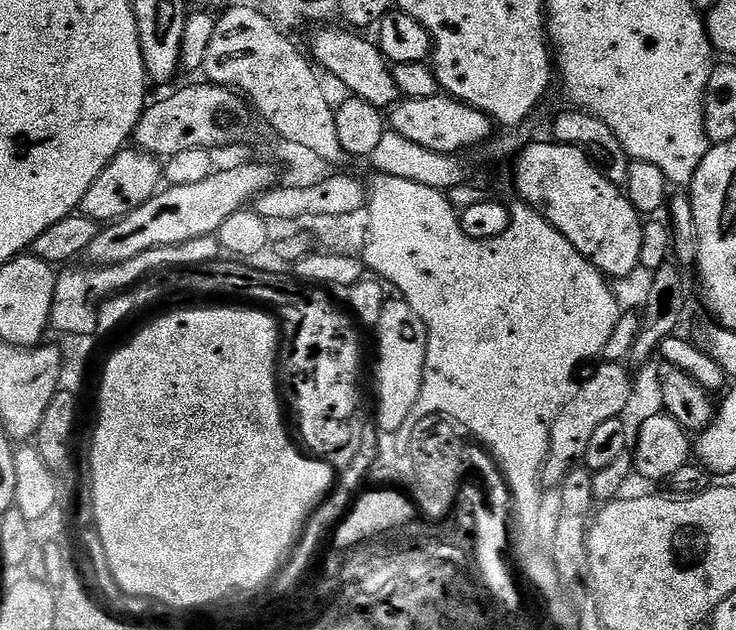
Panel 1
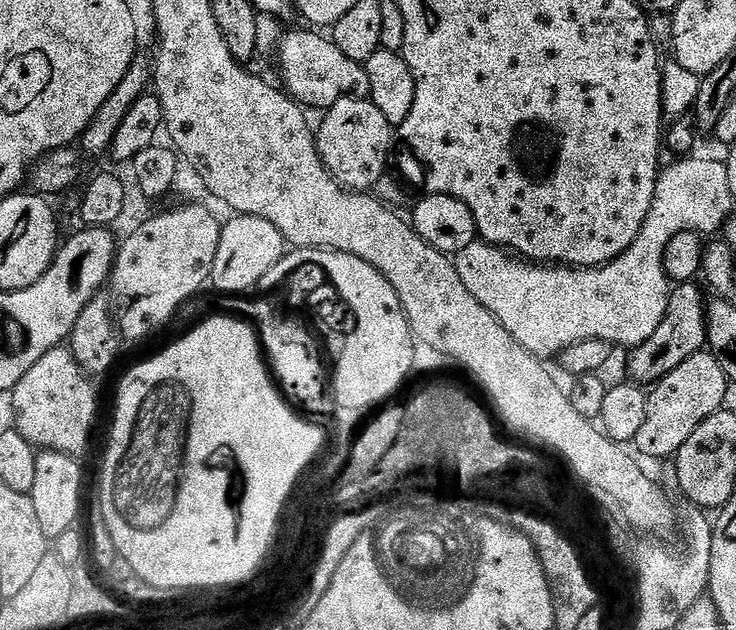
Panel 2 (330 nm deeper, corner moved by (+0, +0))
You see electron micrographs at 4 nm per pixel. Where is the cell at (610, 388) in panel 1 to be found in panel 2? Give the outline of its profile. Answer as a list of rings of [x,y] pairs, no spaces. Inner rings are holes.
[[[680,282],[669,291],[666,314],[658,330],[654,330],[654,334],[650,334],[646,342],[631,349],[632,357],[628,360],[628,372],[632,375],[629,377],[633,381],[644,386],[655,385],[657,380],[670,374],[670,370],[682,366],[686,358],[690,358],[695,352],[705,351],[708,343],[706,295],[704,296],[705,289],[700,289],[698,285],[696,282]]]

